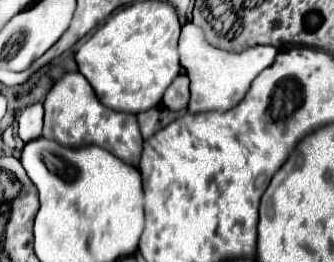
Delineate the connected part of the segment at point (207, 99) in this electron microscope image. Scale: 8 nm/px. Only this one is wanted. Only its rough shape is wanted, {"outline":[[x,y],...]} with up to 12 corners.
{"outline":[[192,22],[178,52],[190,78],[190,114],[226,112],[278,54],[226,52]]}

